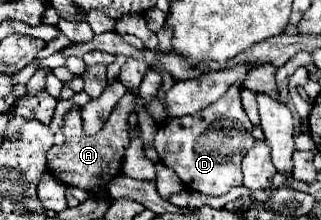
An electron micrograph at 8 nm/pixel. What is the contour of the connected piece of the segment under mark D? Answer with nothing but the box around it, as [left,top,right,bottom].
[155,87,255,197]

